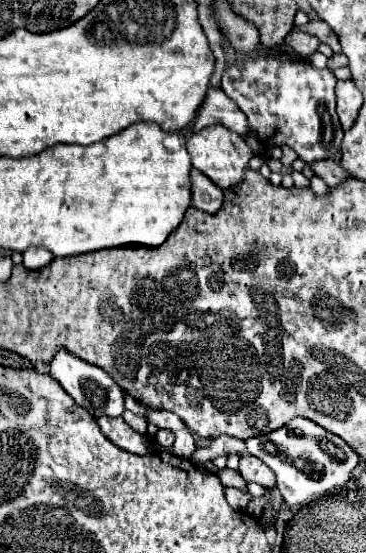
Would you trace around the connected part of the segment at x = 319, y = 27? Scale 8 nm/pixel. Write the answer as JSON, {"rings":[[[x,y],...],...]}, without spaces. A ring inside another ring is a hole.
{"rings":[[[317,19],[317,21],[309,21],[307,25],[303,25],[303,27],[301,27],[301,31],[309,33],[309,35],[315,35],[321,43],[329,45],[335,53],[339,53],[339,51],[341,51],[341,45],[339,45],[337,35],[333,33],[333,29],[331,29],[325,21],[321,21],[321,19]]]}

